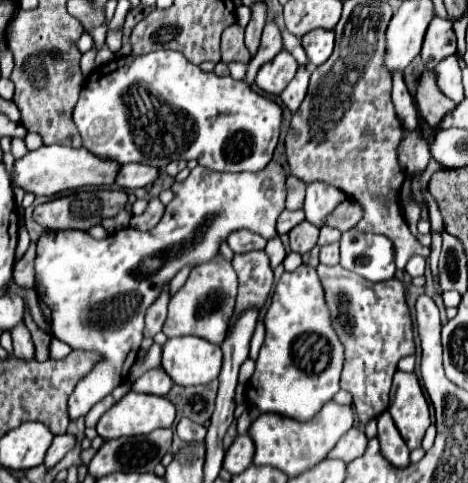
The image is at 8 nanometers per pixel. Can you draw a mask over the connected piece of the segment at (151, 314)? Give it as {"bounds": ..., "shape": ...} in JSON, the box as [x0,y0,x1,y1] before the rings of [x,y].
{"bounds":[144,286,168,338],"shape":[[[164,286],[160,298],[148,308],[146,312],[146,328],[144,328],[144,336],[152,338],[154,334],[158,334],[162,330],[162,324],[166,320],[166,306],[168,306],[168,286]]]}

